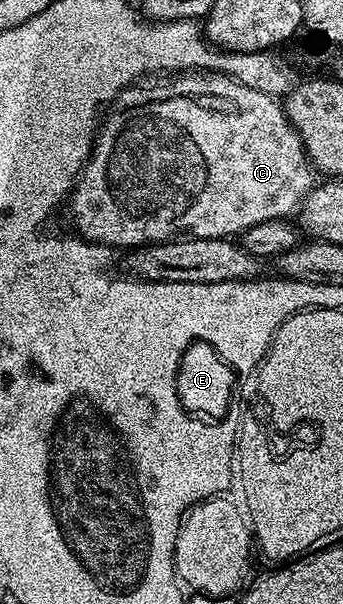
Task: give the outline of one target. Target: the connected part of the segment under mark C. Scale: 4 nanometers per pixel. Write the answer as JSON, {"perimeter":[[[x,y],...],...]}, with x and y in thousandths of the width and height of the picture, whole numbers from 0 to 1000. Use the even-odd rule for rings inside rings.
{"perimeter":[[[531,118],[507,123],[484,137],[446,137],[437,144],[411,144],[414,141],[391,141],[367,144],[327,171],[315,172],[312,182],[303,185],[300,195],[292,199],[280,225],[271,232],[271,252],[259,255],[257,267],[242,272],[230,295],[222,298],[219,308],[198,325],[195,344],[201,343],[201,356],[213,361],[210,381],[222,384],[233,394],[259,397],[262,402],[292,402],[315,406],[321,411],[344,412],[341,409],[376,409],[364,412],[397,412],[440,402],[487,402],[499,396],[662,396],[671,392],[700,391],[706,382],[732,379],[743,373],[755,373],[767,366],[790,366],[793,363],[825,363],[854,354],[875,344],[878,334],[898,326],[901,318],[918,308],[918,278],[901,268],[883,233],[872,227],[872,220],[848,207],[848,200],[831,192],[831,179],[799,159],[767,154],[755,147],[732,147],[720,141],[708,141],[694,131],[676,131],[671,124],[659,124],[641,118]]]}

